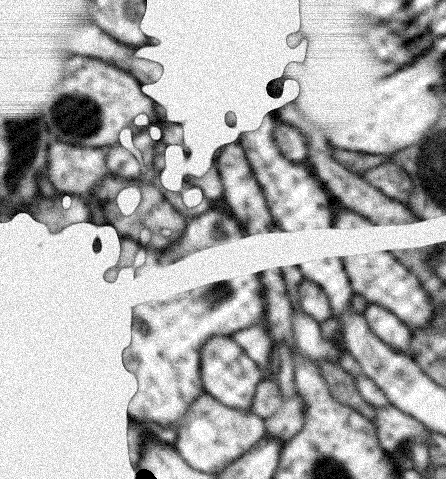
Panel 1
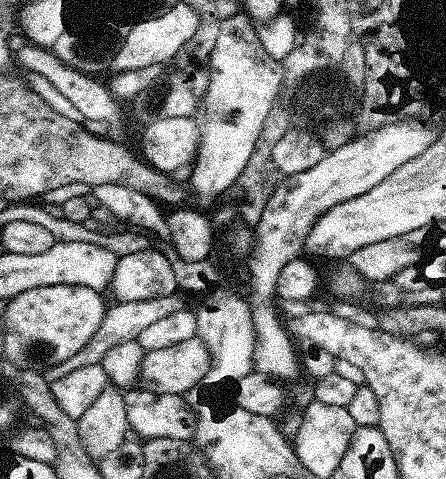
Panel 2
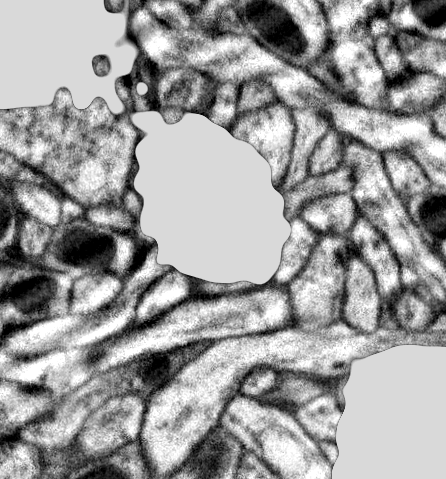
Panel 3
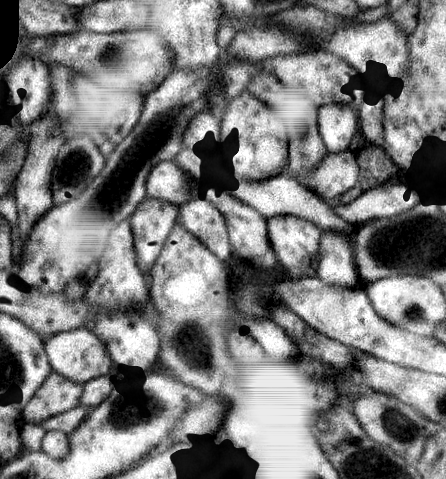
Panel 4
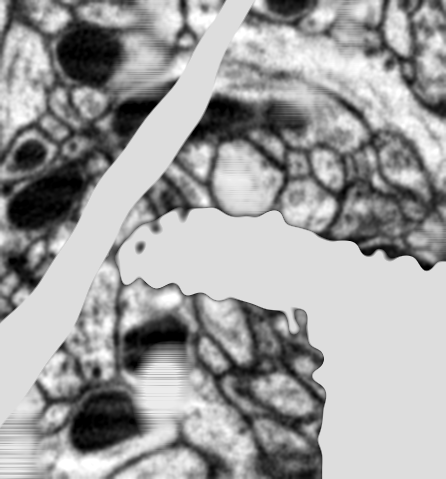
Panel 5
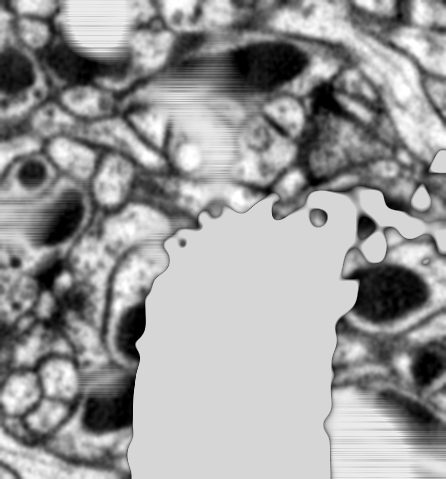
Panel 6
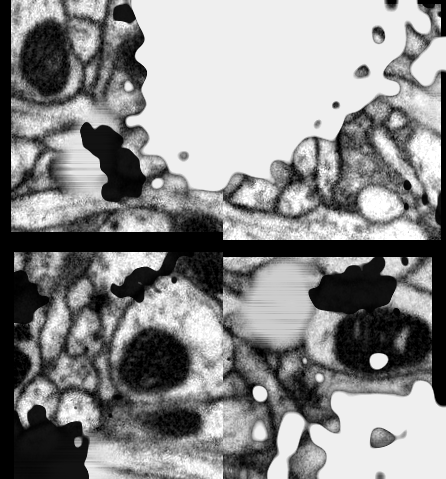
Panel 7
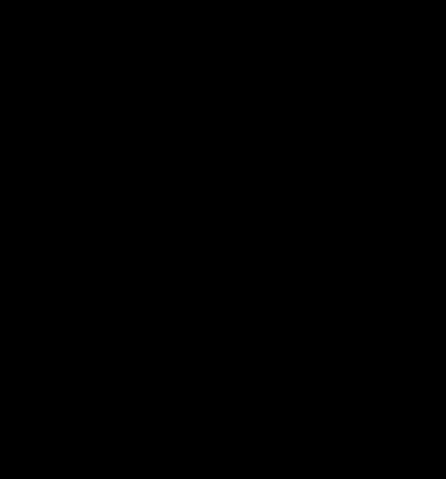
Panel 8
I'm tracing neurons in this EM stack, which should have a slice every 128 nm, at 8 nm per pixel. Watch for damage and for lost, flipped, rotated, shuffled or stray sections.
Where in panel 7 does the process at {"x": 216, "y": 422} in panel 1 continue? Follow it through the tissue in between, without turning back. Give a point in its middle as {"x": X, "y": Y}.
{"x": 79, "y": 414}

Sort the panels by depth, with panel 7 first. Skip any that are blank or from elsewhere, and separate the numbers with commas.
7, 6, 5, 4, 3, 2, 1

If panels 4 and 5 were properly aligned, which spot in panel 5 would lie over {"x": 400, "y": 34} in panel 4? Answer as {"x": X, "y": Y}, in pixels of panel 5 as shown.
{"x": 386, "y": 65}

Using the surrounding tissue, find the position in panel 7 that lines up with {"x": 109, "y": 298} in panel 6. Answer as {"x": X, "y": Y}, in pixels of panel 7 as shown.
{"x": 128, "y": 318}

